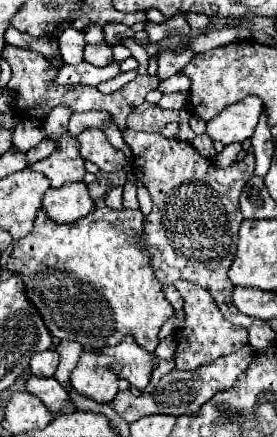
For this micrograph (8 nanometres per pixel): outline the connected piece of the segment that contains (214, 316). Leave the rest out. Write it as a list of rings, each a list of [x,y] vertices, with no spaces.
[[[179,279],[173,285],[183,299],[183,311],[185,311],[185,325],[183,325],[183,329],[179,329],[175,333],[175,341],[177,341],[175,363],[177,363],[177,369],[193,371],[201,365],[213,363],[215,359],[219,359],[223,355],[231,355],[233,351],[237,351],[237,349],[241,349],[243,345],[249,343],[247,329],[229,323],[221,315],[217,303],[209,295],[209,291],[197,287],[197,283],[189,283],[189,281],[183,281],[183,279]]]

